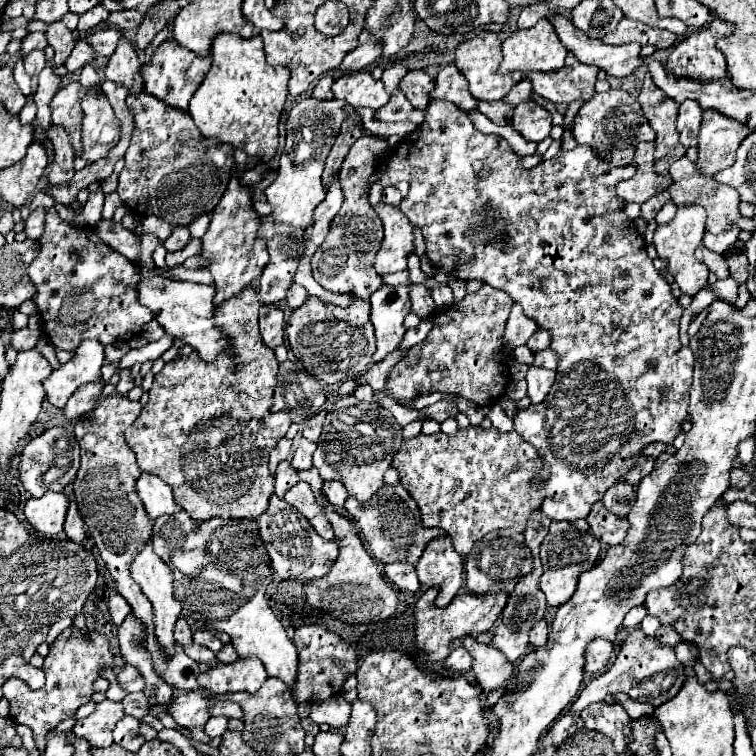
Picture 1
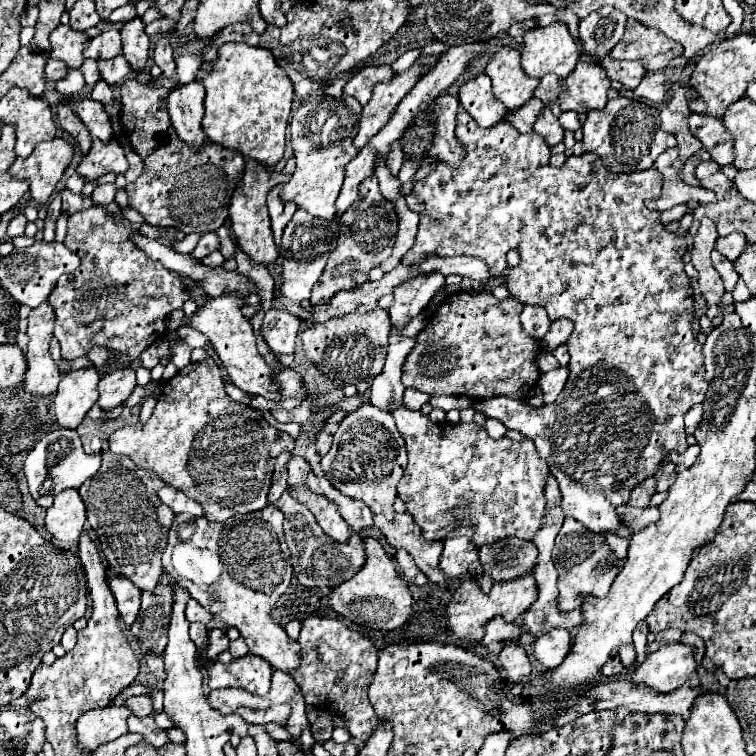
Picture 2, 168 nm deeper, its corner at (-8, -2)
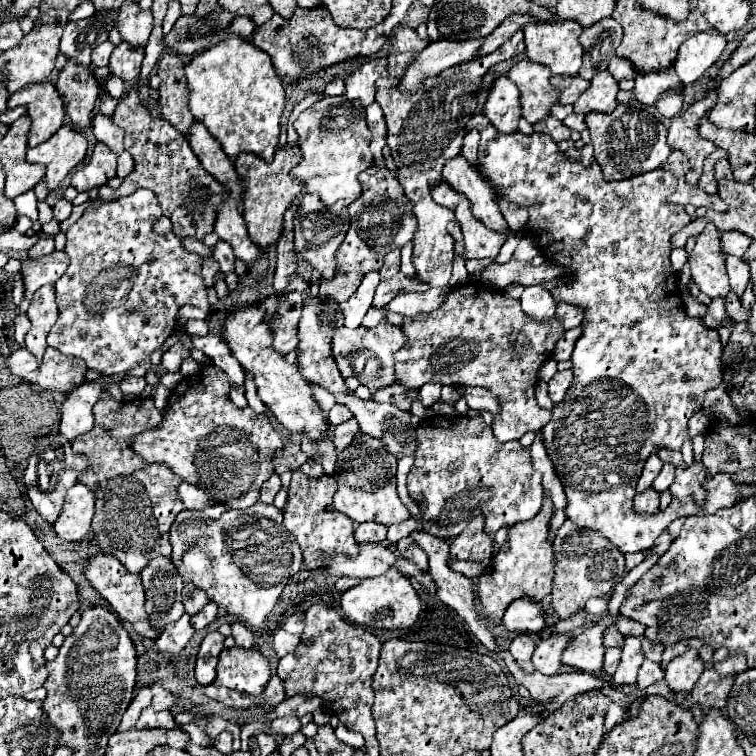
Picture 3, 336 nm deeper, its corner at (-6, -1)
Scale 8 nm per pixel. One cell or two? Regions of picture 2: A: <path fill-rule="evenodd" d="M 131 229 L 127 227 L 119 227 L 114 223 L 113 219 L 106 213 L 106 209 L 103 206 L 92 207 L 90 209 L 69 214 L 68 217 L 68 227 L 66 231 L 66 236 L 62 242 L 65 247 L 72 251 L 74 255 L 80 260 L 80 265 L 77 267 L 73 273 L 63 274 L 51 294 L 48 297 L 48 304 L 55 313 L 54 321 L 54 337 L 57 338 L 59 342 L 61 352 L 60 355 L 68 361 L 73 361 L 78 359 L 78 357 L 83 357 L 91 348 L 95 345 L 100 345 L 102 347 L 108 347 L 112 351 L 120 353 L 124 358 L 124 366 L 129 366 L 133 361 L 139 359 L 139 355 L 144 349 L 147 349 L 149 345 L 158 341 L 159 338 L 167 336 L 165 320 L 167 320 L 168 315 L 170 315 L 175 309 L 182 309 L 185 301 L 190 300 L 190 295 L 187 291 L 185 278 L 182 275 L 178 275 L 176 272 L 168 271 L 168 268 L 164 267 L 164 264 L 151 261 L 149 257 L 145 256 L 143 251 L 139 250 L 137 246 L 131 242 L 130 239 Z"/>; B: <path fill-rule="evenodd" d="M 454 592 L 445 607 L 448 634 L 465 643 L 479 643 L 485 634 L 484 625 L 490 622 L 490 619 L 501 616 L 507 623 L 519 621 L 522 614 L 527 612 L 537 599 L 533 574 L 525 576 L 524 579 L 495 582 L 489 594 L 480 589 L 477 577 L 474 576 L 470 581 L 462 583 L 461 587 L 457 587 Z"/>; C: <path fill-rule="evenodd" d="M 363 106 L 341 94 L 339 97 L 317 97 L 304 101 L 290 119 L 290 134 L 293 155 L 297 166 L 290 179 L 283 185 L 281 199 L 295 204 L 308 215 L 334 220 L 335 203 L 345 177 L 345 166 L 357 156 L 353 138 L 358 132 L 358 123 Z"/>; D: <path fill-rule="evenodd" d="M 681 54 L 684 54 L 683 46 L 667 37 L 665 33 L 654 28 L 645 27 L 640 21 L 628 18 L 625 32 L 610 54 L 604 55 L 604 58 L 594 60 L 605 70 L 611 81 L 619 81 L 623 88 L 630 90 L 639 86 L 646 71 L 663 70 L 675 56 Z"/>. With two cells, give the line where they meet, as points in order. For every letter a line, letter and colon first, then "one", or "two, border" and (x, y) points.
A: one
B: one
C: one
D: two, border (609, 54), (615, 58), (638, 58), (646, 70)

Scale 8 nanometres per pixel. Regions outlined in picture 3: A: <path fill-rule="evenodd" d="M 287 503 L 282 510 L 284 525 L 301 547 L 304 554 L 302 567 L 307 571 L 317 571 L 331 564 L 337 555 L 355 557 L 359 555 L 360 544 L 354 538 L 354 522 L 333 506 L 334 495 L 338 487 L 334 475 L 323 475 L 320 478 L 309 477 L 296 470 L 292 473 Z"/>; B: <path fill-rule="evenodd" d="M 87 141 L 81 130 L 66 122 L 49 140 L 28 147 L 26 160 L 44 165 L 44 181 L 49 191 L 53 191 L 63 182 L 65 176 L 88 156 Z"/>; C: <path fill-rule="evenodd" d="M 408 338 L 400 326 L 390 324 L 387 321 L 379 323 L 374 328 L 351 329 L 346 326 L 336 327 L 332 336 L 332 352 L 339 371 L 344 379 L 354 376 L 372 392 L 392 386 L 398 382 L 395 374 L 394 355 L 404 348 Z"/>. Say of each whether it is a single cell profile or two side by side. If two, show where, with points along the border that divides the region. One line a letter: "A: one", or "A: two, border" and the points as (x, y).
A: one
B: one
C: one

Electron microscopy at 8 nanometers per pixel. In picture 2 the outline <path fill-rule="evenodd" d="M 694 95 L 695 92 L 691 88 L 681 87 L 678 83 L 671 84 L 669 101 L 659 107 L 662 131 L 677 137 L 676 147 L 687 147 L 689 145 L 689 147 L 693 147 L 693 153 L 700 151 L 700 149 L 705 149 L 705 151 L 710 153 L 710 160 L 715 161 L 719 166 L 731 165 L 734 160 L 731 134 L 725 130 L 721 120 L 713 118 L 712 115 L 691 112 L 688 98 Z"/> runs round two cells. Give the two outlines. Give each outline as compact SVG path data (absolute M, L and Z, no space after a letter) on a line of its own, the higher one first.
M678 83L671 84L669 101L663 103L660 110L661 129L677 137L676 147L693 147L693 153L703 149L699 139L689 130L688 117L692 113L688 98L695 95L694 90Z
M692 112L689 114L688 124L692 135L710 153L710 160L719 166L731 165L734 160L733 139L721 120L713 118L712 115Z

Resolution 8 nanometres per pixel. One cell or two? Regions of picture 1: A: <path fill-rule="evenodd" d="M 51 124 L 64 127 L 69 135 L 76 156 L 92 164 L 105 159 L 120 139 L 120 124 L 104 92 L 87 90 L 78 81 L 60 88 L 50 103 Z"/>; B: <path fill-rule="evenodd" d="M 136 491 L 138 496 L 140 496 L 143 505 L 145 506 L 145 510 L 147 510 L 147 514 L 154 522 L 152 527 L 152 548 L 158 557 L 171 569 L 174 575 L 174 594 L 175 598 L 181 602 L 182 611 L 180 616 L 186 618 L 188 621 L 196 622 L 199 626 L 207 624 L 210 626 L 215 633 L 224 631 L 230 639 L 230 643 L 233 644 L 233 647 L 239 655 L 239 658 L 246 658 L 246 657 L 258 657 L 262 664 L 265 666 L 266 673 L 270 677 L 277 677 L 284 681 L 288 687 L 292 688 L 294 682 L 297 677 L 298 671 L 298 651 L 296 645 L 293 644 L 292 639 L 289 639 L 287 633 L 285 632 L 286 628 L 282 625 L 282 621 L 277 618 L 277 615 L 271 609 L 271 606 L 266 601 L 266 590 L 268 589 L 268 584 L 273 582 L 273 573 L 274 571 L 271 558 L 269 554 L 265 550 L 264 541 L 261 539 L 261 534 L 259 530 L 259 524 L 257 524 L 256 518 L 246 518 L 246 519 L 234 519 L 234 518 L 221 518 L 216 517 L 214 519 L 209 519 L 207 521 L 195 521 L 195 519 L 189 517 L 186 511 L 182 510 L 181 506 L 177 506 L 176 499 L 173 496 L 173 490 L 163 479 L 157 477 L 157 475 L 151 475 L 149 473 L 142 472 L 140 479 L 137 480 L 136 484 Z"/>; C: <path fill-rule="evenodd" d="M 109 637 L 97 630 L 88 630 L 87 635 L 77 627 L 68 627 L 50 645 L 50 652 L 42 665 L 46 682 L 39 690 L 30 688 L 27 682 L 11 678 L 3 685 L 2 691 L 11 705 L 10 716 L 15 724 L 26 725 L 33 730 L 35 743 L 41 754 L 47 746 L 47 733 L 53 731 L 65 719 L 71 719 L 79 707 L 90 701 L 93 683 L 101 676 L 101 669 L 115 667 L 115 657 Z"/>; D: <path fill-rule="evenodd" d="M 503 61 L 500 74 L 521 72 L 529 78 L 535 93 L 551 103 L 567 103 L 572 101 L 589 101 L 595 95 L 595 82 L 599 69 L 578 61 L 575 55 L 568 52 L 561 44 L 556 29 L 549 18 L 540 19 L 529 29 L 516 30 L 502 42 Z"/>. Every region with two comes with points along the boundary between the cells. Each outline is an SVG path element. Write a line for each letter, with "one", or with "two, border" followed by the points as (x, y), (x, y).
A: two, border (88, 90), (80, 102), (80, 155)
B: two, border (181, 510), (173, 514), (162, 514), (153, 521)
C: one
D: two, border (568, 52), (558, 70), (548, 72), (527, 71), (524, 74)

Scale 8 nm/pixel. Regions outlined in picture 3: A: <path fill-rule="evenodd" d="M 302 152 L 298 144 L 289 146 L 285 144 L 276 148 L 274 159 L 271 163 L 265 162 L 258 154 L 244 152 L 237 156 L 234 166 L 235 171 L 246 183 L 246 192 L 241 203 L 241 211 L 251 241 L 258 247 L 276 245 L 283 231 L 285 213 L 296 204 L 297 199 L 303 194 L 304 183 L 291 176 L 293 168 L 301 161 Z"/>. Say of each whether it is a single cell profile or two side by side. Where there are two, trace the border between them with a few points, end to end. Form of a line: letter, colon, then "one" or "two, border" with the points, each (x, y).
A: one

